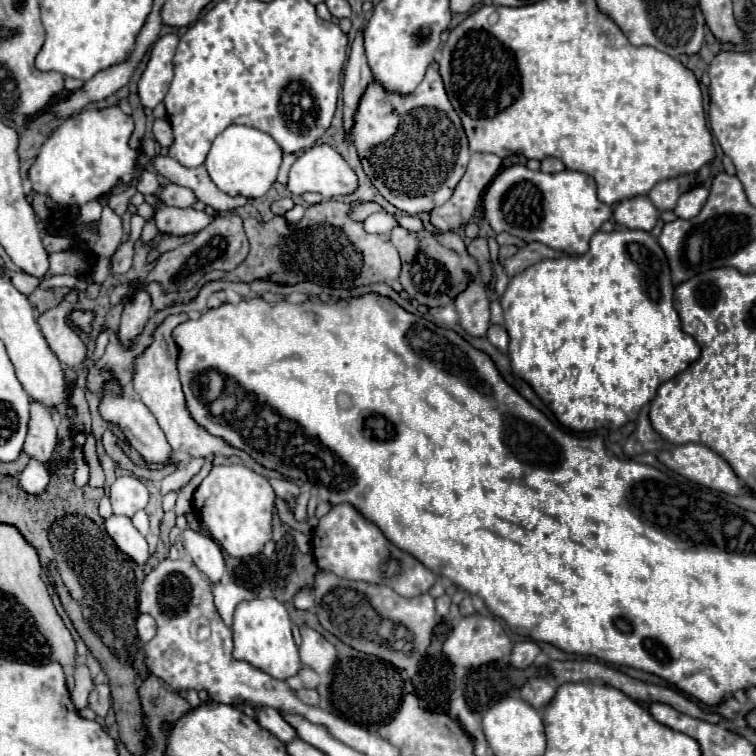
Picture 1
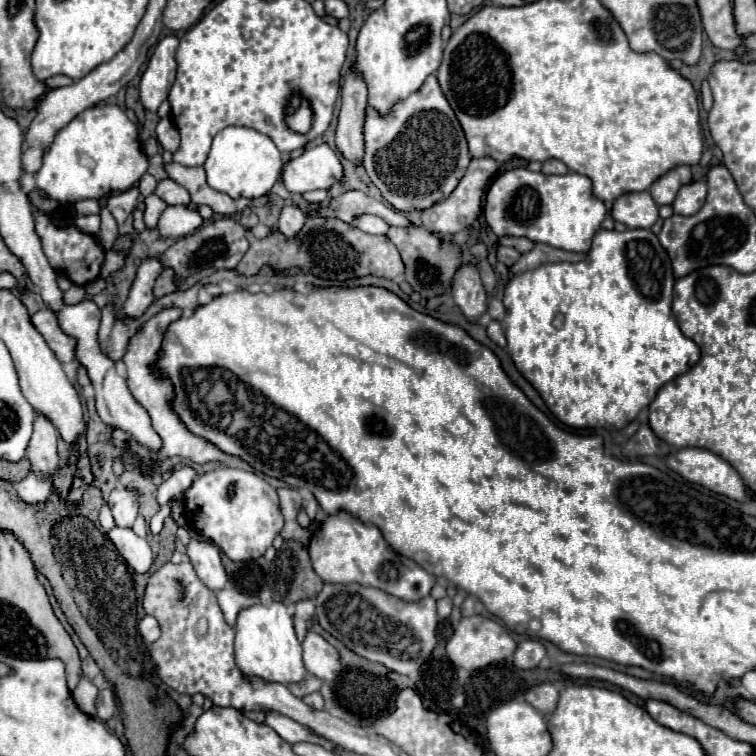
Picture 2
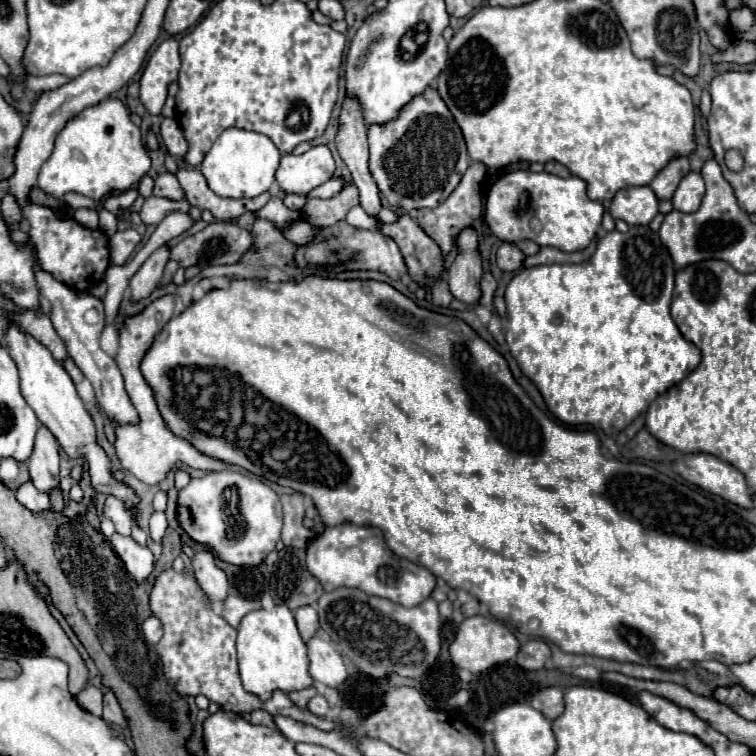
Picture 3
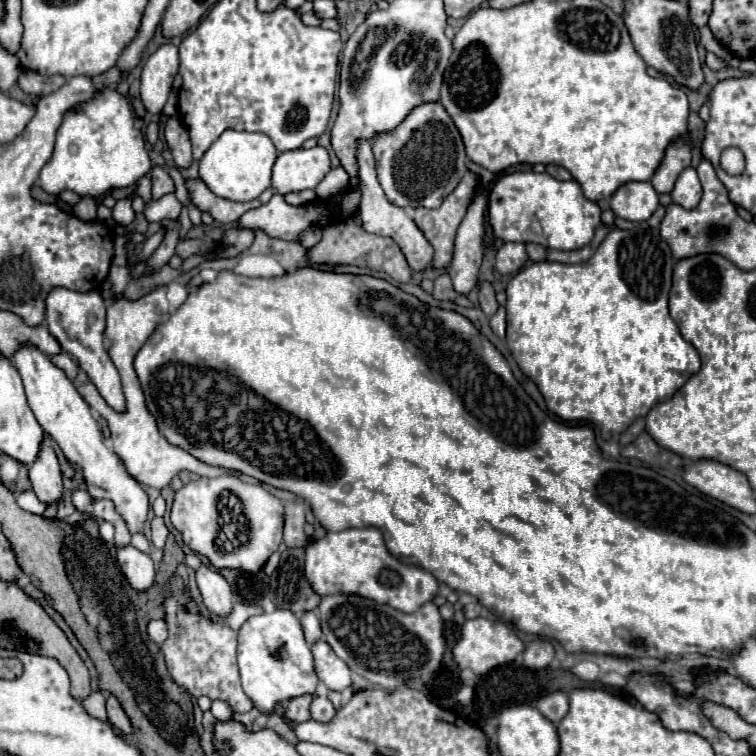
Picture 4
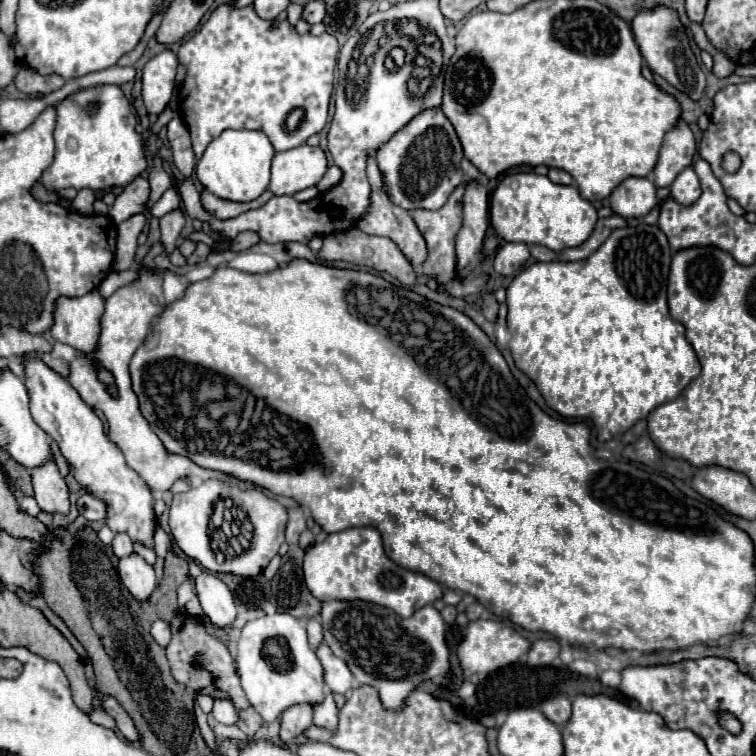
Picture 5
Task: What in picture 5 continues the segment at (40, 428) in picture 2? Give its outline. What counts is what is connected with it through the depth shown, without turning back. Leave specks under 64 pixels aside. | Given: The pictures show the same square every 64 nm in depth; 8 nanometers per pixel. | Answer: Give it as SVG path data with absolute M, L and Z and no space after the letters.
M50 458L42 466L32 470L32 486L34 498L46 512L62 512L68 514L70 500L68 500L68 486L58 472L56 462Z

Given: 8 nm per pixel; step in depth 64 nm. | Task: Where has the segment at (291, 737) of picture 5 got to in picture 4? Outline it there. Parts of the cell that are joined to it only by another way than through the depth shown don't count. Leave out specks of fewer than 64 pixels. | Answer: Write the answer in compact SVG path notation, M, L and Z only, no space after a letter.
M304 694L304 696L296 696L286 704L286 712L284 716L288 720L296 720L296 722L306 722L310 718L310 702L312 696Z

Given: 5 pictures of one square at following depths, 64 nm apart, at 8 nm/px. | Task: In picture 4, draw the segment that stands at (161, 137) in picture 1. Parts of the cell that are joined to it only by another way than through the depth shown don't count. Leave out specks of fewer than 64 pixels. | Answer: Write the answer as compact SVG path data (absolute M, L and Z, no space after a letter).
M174 116L168 118L166 126L164 126L164 138L166 144L174 156L174 162L178 168L188 168L192 162L192 150L190 150L190 138L186 128L182 126L182 122Z

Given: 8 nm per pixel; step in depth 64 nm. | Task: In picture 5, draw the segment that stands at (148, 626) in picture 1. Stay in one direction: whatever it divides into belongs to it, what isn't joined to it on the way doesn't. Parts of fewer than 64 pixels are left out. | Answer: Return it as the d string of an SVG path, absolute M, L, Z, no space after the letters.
M156 620L154 624L152 624L152 628L150 628L150 634L152 634L152 638L162 646L162 648L166 648L168 646L168 642L170 642L170 626L168 626L168 622L164 622L164 620Z

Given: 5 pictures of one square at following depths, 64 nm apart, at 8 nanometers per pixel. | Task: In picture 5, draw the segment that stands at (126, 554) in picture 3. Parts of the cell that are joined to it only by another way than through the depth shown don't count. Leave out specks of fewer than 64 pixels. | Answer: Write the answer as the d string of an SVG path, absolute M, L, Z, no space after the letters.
M136 552L120 558L118 574L122 578L122 584L132 592L132 596L136 596L136 600L148 600L148 596L154 592L158 584L154 568Z

